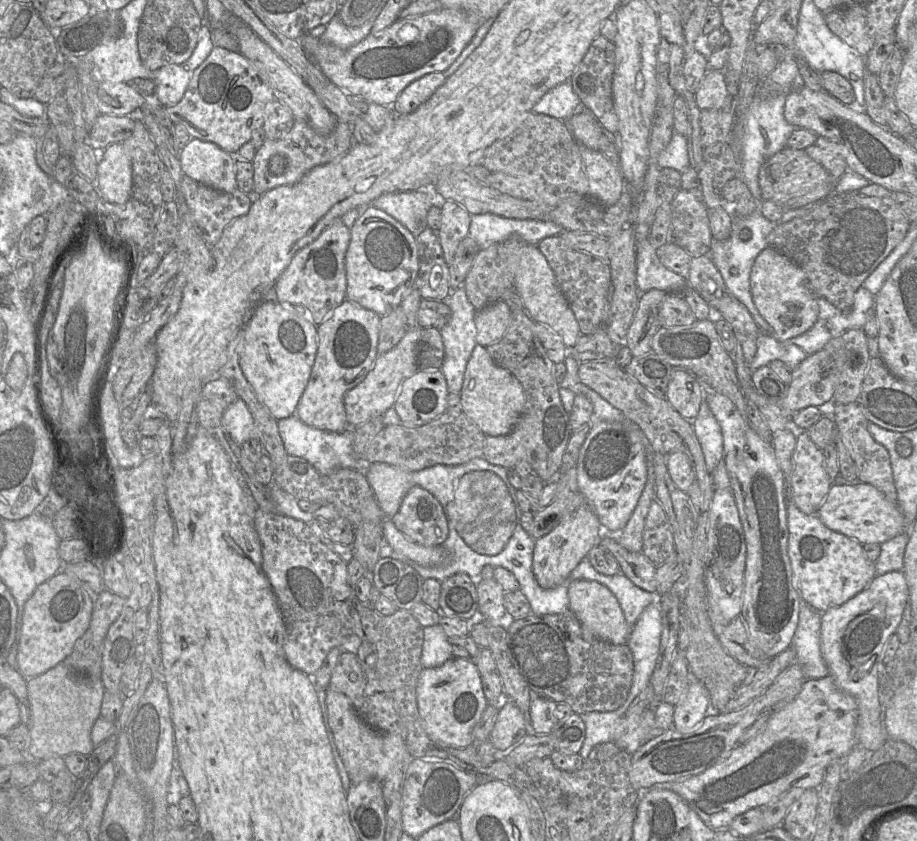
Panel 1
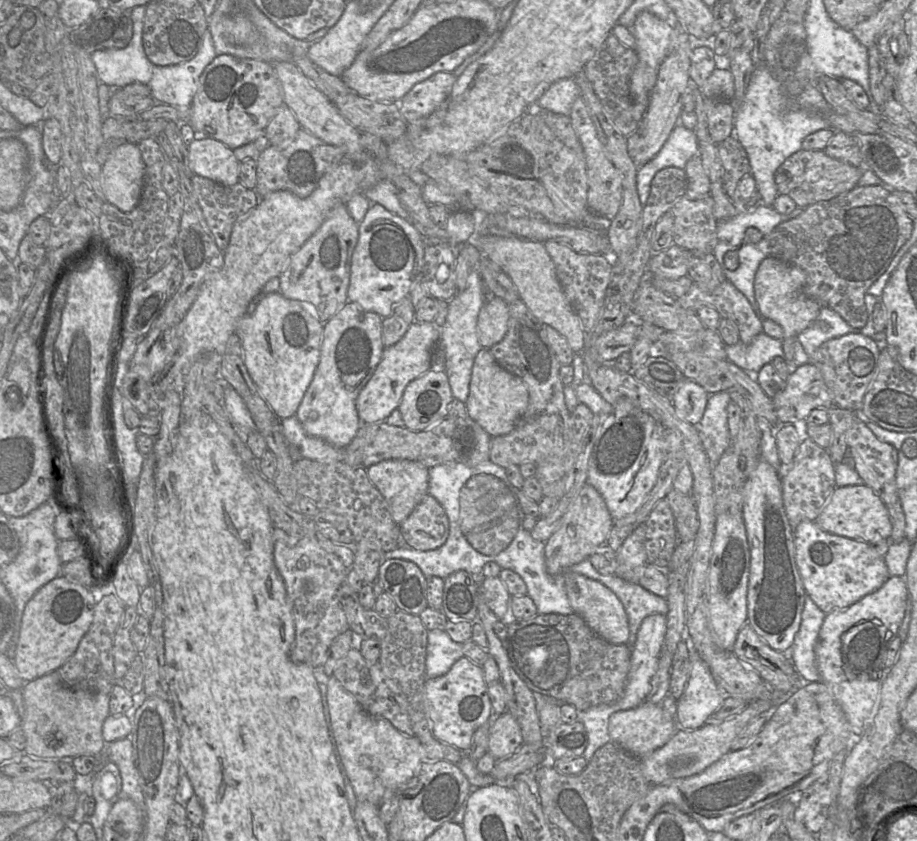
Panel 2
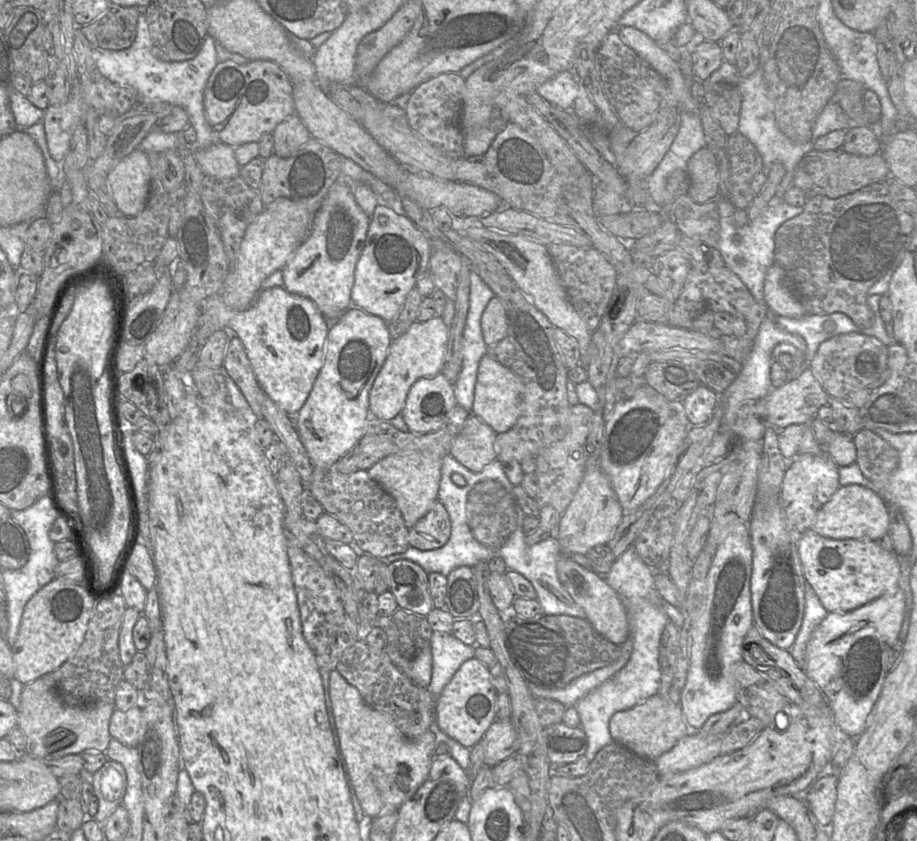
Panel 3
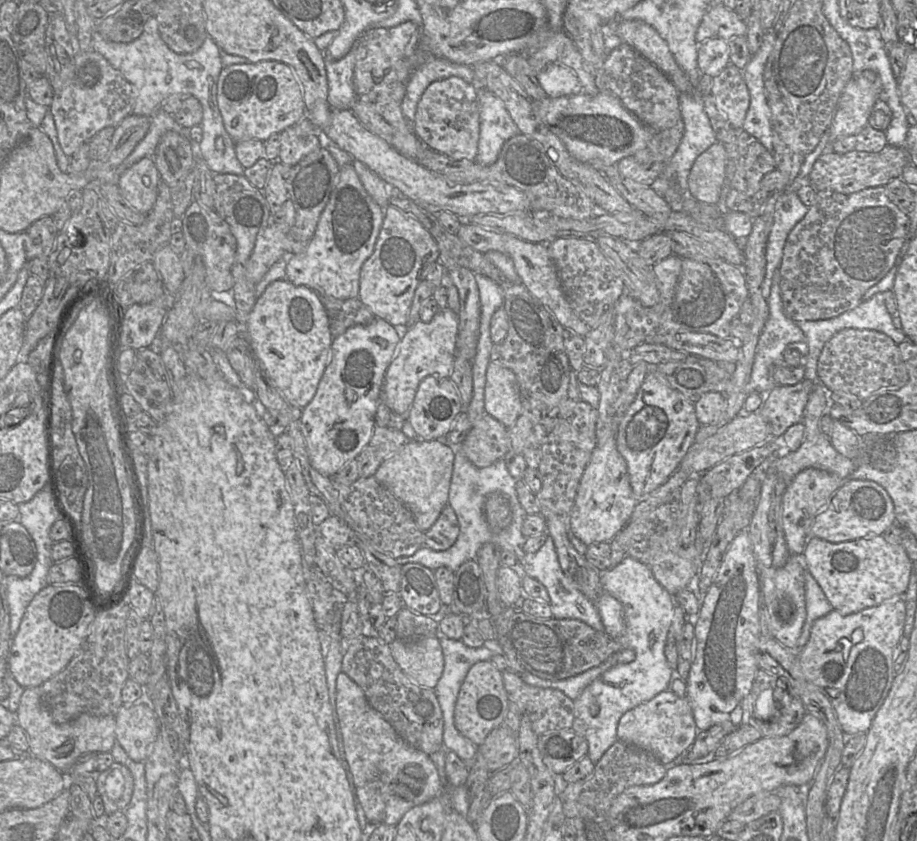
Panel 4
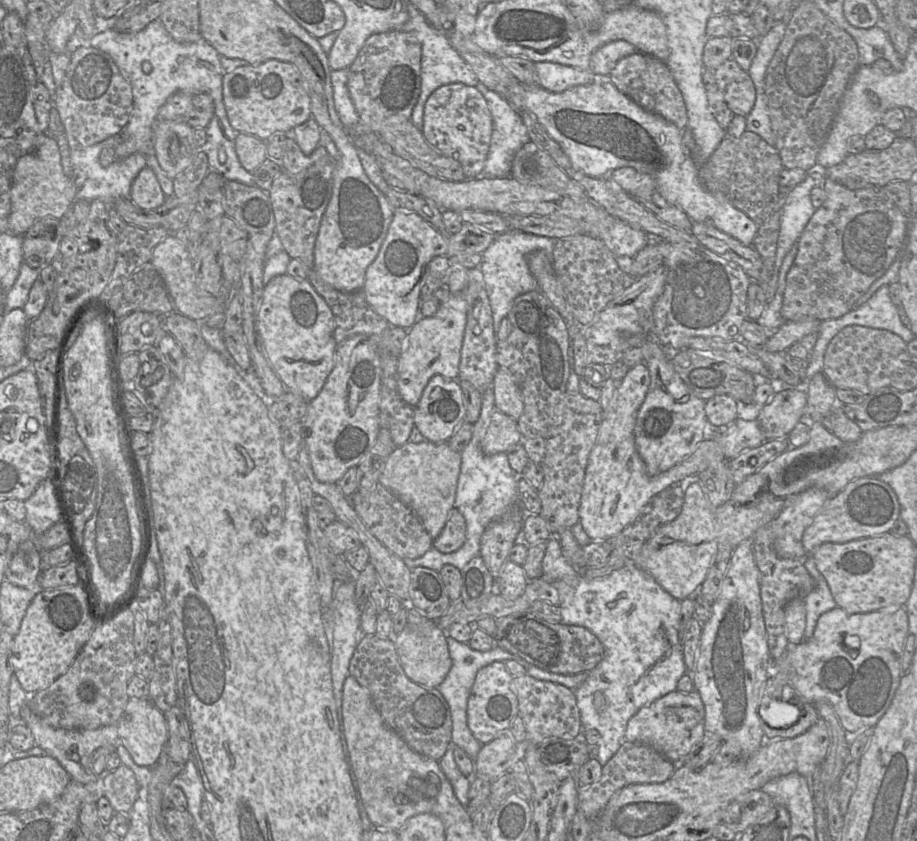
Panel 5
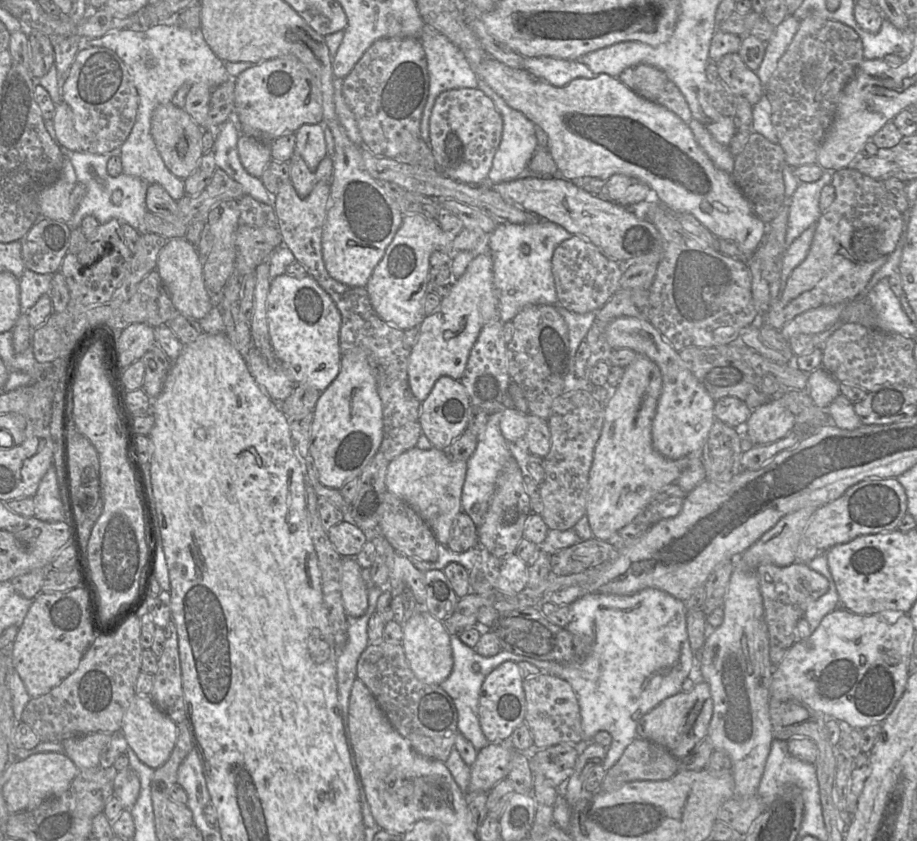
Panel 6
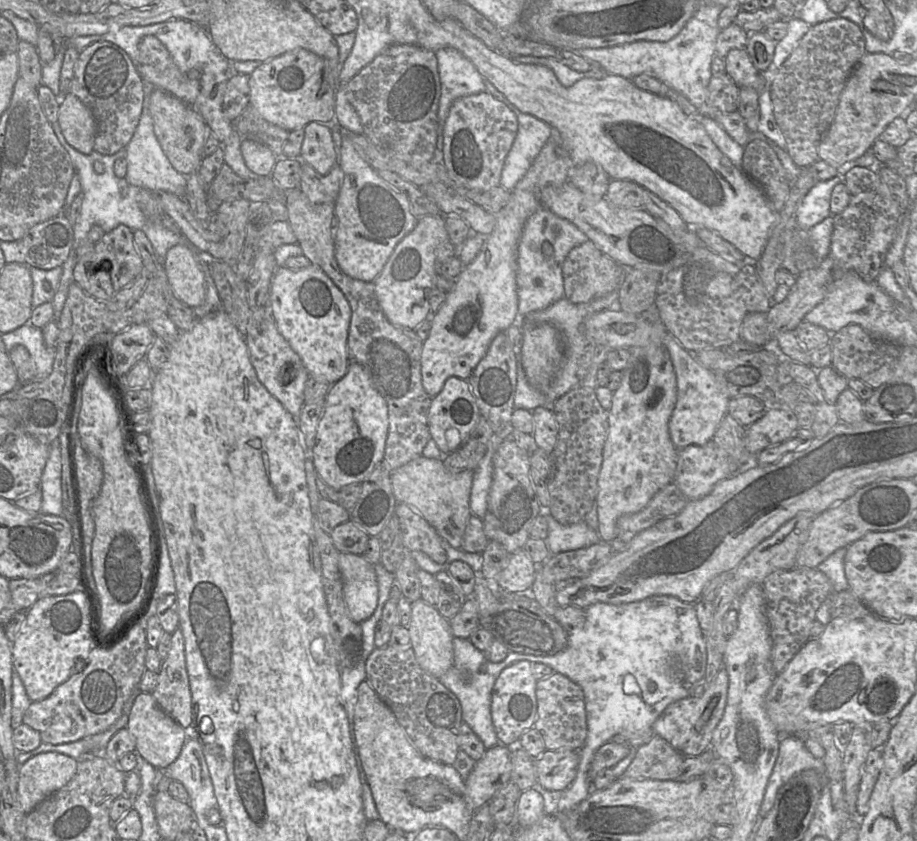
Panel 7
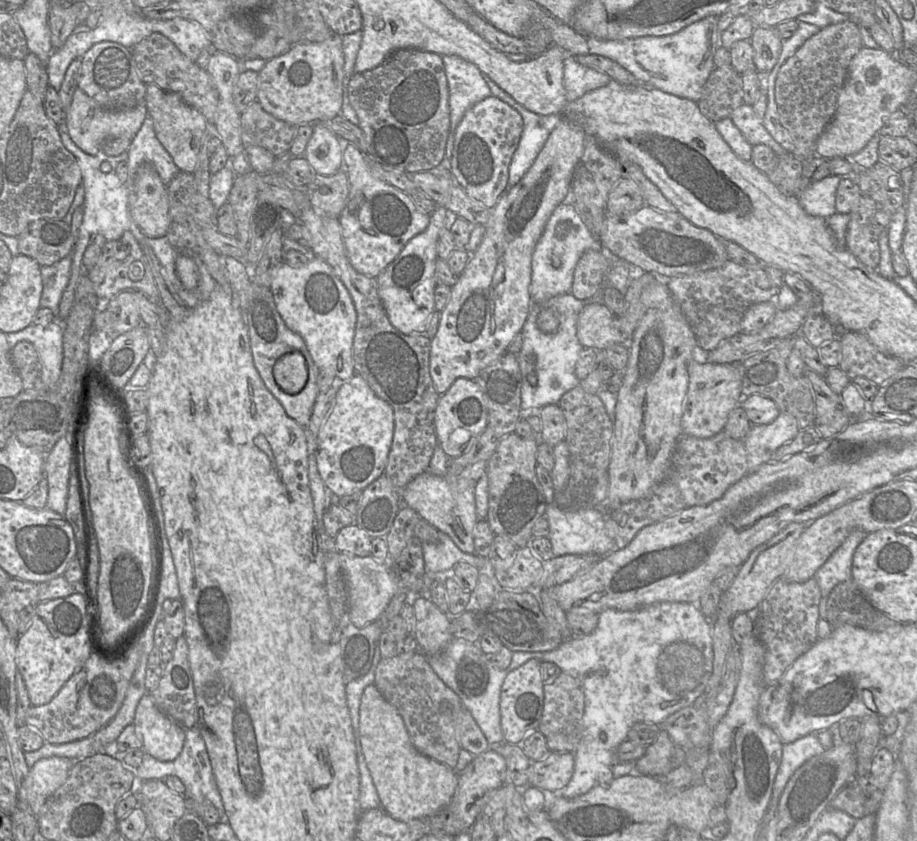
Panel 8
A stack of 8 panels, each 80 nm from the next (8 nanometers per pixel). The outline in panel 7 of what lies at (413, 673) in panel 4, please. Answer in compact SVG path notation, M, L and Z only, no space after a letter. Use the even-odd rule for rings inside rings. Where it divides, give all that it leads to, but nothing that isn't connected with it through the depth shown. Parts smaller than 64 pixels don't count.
M420 598L412 603L408 631L410 647L419 666L433 677L440 678L453 664L454 637L449 620Z

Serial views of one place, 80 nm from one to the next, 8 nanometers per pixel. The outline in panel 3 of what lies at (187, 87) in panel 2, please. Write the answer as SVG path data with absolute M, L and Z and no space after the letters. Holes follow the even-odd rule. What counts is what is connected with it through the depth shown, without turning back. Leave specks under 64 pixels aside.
M145 13L137 22L136 37L125 50L93 49L92 58L98 72L111 82L120 86L131 86L139 94L139 101L161 101L186 110L190 125L195 129L197 139L194 150L205 149L220 142L217 133L207 122L204 114L203 95L207 81L218 64L215 39L207 35L198 54L185 61L165 62L157 59L151 52L151 37Z

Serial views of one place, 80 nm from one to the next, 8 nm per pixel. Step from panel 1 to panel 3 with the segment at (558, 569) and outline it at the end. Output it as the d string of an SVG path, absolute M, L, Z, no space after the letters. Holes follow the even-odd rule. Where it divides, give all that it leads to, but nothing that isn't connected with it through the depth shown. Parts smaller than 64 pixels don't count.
M599 467L588 469L585 471L572 501L561 514L555 537L560 547L560 553L585 555L594 546L607 544L623 516L624 511L608 477Z

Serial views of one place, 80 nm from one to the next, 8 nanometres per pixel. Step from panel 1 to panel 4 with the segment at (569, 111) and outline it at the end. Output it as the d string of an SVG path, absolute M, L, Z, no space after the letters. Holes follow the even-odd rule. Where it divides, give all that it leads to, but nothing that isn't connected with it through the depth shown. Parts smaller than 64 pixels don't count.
M548 64L537 72L539 84L548 97L571 96L582 91L582 86L577 75L566 66Z

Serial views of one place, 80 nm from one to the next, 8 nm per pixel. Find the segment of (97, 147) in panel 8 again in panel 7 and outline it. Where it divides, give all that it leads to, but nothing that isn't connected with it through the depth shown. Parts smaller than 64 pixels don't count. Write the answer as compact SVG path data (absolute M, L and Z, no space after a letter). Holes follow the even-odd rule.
M67 94L60 103L57 123L73 148L83 154L94 151L96 121L91 111L73 94Z

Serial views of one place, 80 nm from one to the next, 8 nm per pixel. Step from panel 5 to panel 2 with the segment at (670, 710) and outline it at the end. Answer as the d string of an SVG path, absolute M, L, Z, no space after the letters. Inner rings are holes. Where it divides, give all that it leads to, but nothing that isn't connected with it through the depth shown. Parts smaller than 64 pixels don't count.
M647 701L635 708L613 713L608 724L610 742L640 759L664 746L678 729L675 719L668 716L659 704Z

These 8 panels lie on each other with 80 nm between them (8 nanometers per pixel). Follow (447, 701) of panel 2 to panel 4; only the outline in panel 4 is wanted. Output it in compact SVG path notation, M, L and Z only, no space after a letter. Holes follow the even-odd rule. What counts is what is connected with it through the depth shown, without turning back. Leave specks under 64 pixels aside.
M490 660L479 661L471 666L459 690L453 714L454 725L461 735L479 747L493 729L503 724L508 707L501 671Z

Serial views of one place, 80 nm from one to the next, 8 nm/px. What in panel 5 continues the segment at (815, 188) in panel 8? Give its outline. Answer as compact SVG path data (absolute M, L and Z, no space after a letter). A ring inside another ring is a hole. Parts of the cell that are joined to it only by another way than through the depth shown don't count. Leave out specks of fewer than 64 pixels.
M816 165L806 178L790 189L782 209L774 266L779 272L786 254L797 242L807 223L813 216L815 208L811 202L810 193L816 186L822 186L826 179L825 169Z

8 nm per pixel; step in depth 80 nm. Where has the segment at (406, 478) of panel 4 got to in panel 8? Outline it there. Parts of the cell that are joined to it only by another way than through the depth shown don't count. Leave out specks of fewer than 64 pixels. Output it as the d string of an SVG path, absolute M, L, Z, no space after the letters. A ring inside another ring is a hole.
M426 471L407 484L400 495L401 503L415 510L438 531L447 534L460 550L475 554L473 528L479 519L475 505L475 485L474 481L463 477L438 476Z

